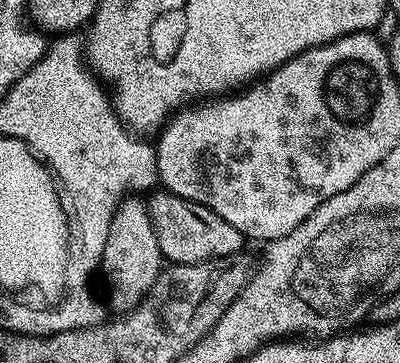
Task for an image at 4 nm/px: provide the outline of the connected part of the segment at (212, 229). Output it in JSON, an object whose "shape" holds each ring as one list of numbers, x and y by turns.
{"shape":[[165,190,155,191,154,194,155,196,149,197,148,200,152,226,156,230,156,238,160,242,162,255,170,264,195,264,221,256,233,256,243,251,244,238,240,234,240,230,236,230,236,226,228,226,228,222,224,222,224,218,220,218,220,214,208,210,208,206,200,206,200,202,188,202]]}

